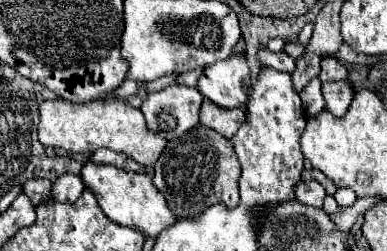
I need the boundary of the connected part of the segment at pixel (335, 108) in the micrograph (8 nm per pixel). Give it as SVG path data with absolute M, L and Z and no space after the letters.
M348 80L340 82L326 82L322 84L322 96L326 100L326 110L332 112L334 116L344 116L350 102L352 102L352 86Z

